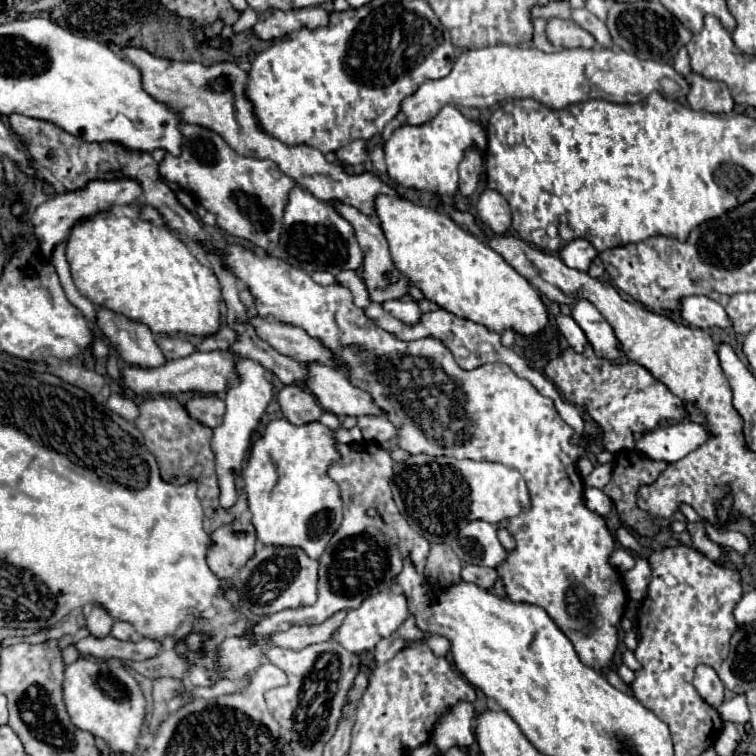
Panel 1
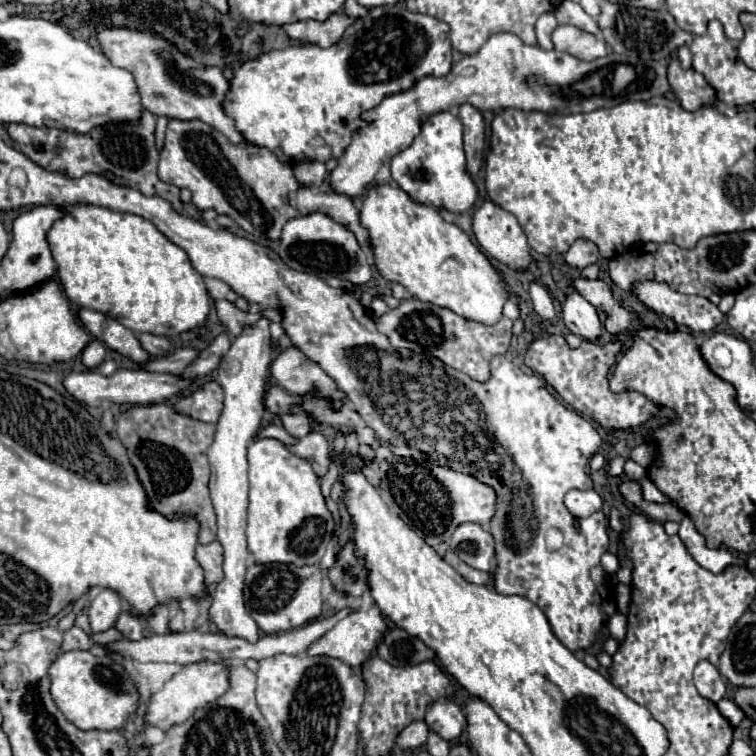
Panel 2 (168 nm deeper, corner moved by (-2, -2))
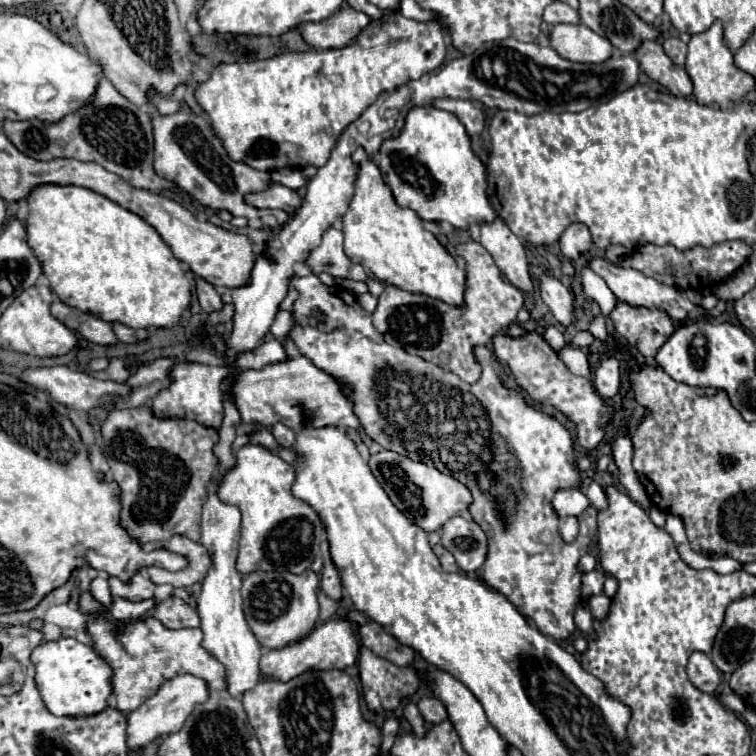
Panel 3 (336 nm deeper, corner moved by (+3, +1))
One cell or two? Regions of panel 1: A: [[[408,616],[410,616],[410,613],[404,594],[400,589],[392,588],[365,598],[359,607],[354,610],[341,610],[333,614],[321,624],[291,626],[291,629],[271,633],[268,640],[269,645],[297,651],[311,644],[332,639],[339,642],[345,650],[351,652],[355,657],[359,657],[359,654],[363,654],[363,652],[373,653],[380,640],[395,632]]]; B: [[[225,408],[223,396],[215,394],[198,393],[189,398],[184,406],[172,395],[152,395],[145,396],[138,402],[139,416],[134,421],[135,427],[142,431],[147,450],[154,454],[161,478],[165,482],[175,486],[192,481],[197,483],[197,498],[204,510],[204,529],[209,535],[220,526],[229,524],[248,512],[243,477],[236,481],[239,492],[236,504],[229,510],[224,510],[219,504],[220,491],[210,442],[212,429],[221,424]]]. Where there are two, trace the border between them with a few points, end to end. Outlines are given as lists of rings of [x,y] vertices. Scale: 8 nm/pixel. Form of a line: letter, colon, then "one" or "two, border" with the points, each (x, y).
A: two, border (347, 610), (342, 622), (330, 635), (331, 638)
B: two, border (184, 406), (186, 411), (196, 421), (200, 421), (212, 428)

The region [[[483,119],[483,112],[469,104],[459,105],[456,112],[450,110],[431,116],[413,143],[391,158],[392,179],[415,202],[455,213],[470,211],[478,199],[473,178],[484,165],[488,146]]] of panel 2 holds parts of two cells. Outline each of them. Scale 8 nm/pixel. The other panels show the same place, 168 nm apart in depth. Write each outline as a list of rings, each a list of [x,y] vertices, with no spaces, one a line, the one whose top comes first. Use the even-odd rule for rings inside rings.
[[[469,104],[459,105],[456,112],[464,126],[466,171],[468,176],[474,178],[484,165],[488,146],[485,135],[486,124],[483,121],[484,115],[482,111]]]
[[[438,112],[423,123],[421,132],[413,143],[391,158],[390,172],[401,190],[407,192],[415,202],[465,213],[476,206],[478,188],[466,171],[466,154],[463,141],[464,126],[457,112]]]

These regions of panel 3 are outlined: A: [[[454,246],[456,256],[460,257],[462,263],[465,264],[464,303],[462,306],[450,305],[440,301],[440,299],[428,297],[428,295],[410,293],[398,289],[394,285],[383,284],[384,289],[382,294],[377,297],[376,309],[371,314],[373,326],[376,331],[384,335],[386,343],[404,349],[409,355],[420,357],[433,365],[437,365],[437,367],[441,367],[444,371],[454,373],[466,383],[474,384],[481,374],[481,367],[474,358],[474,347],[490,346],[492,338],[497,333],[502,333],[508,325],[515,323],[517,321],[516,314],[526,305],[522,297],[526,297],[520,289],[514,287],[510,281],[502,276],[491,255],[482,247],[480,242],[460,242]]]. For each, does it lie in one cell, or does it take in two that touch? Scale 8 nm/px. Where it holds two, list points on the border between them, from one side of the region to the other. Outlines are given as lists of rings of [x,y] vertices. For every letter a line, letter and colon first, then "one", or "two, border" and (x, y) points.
A: one

